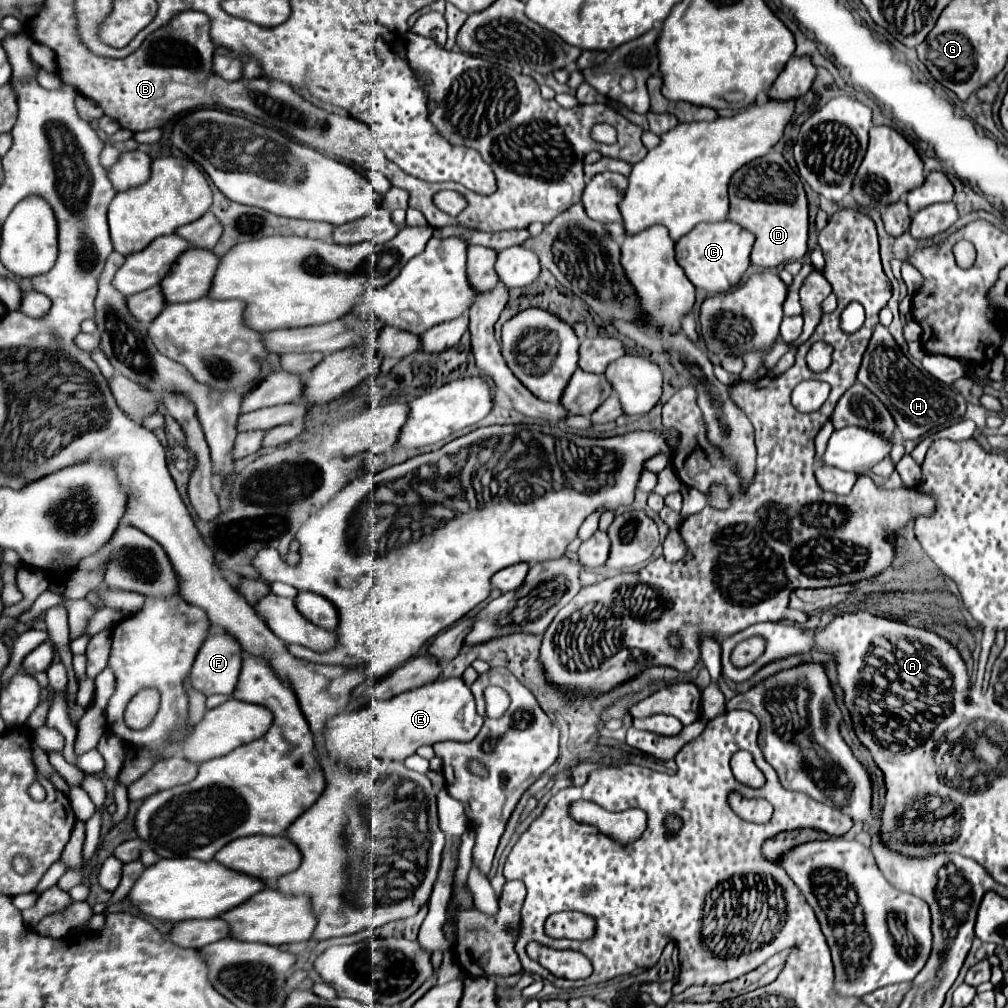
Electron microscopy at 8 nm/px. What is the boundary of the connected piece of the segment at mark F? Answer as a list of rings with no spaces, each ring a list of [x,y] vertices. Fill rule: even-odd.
[[[230,633],[210,635],[202,643],[190,669],[194,689],[204,695],[230,695],[240,675],[240,651],[238,641]]]

